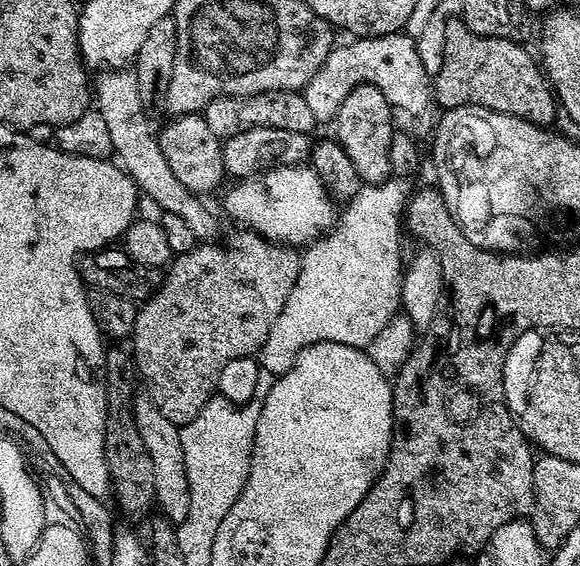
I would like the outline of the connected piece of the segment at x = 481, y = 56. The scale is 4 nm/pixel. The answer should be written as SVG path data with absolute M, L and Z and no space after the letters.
M455 17L447 23L447 28L443 31L443 60L439 63L439 72L436 70L433 75L433 99L436 104L440 103L440 108L450 109L453 107L484 107L490 111L496 111L499 115L512 115L518 119L527 119L530 123L538 123L547 125L551 118L554 117L555 111L557 115L557 100L548 84L547 76L543 74L540 64L537 62L536 56L526 51L519 43L514 43L514 38L498 39L497 37L481 37L477 33L473 33L466 25L463 24L462 18Z

